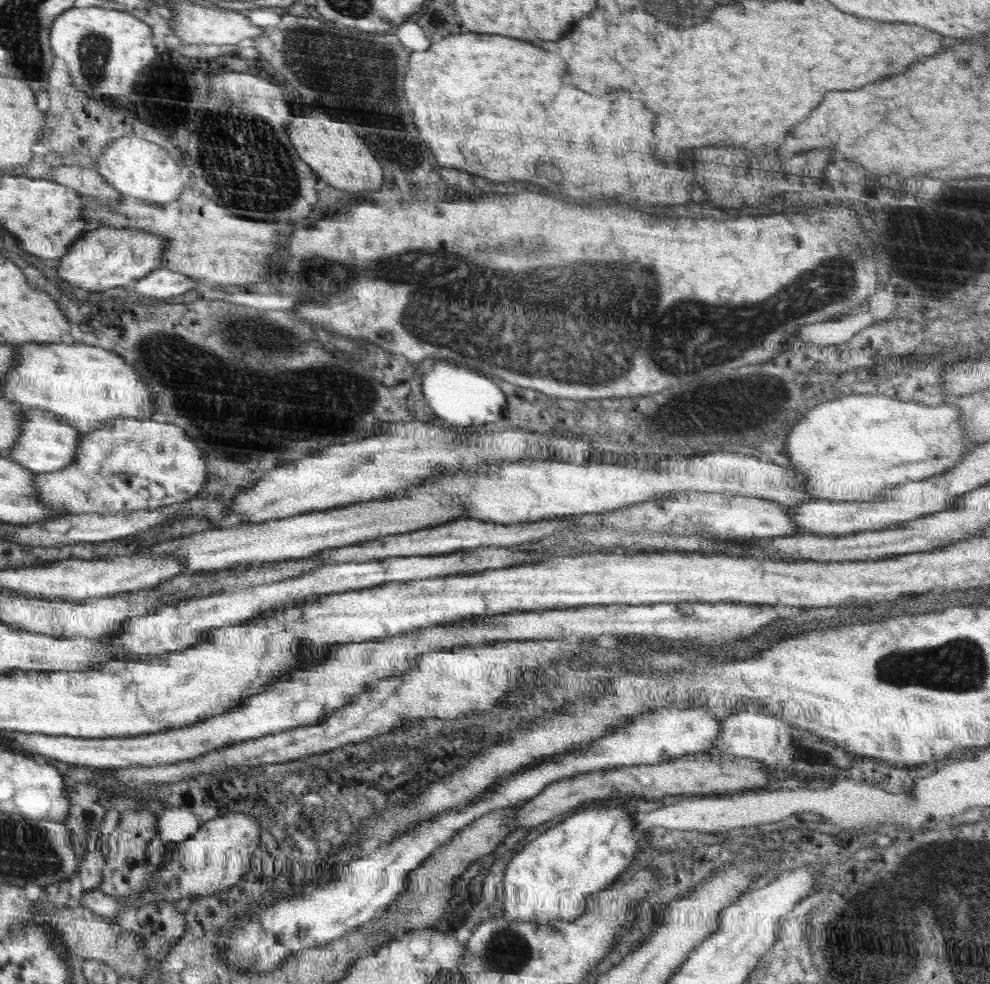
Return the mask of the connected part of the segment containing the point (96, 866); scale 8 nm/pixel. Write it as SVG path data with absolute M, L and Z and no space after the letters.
M91 828L87 836L87 851L79 865L77 874L70 879L69 895L79 900L82 893L97 889L103 877L105 858L102 855L102 838L99 830Z

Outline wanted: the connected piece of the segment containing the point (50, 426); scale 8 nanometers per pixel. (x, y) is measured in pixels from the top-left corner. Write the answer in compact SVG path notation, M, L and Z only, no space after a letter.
M27 407L25 410L27 418L22 424L22 433L19 434L14 449L5 456L37 474L56 472L74 464L75 458L78 456L79 442L82 440L84 432L76 430L71 424L44 418L45 411L42 409Z

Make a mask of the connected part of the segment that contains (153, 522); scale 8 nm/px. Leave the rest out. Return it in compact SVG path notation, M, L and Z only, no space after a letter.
M160 506L152 510L144 509L126 514L80 514L64 515L63 517L51 518L51 521L35 522L21 525L20 529L11 535L4 535L3 538L13 540L18 544L28 544L32 546L59 546L72 544L74 542L103 543L104 540L114 540L114 538L126 538L128 536L140 534L154 528L156 525L165 523L173 517L176 506Z

